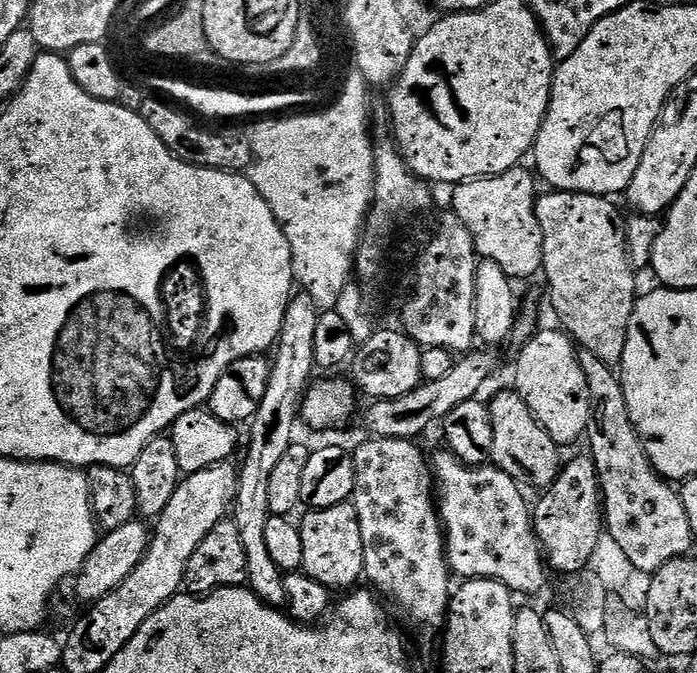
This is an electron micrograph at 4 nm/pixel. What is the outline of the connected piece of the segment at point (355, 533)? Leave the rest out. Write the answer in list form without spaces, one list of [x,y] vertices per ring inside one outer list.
[[[345,502],[339,504],[338,506],[330,506],[329,508],[317,508],[315,510],[309,511],[307,513],[309,516],[305,518],[304,524],[299,525],[301,540],[302,540],[302,572],[309,578],[316,580],[321,583],[322,586],[328,588],[329,590],[336,590],[336,588],[348,588],[351,589],[353,586],[351,584],[356,584],[365,575],[364,571],[364,543],[362,542],[362,530],[360,529],[360,522],[358,520],[358,514],[356,513],[356,505],[352,502]]]

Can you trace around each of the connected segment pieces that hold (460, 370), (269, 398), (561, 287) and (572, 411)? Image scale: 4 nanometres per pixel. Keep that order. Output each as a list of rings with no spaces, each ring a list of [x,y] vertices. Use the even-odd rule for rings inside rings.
[[[467,357],[462,364],[448,371],[441,379],[429,379],[410,394],[402,395],[394,400],[375,401],[375,404],[366,416],[366,422],[371,430],[371,435],[382,437],[398,437],[400,439],[415,439],[419,437],[432,422],[441,421],[448,416],[450,410],[462,402],[473,400],[478,395],[478,390],[483,386],[488,370],[476,364],[474,357]]]
[[[296,294],[289,300],[280,338],[274,348],[276,360],[271,361],[269,386],[257,406],[256,415],[250,420],[252,441],[248,444],[248,457],[244,460],[244,469],[241,467],[238,472],[234,519],[238,534],[242,534],[242,546],[246,546],[247,587],[265,604],[273,606],[287,605],[288,596],[284,588],[285,573],[266,540],[267,522],[273,517],[270,510],[270,474],[274,474],[274,466],[278,466],[288,449],[293,447],[296,420],[298,424],[305,395],[314,380],[312,371],[318,368],[314,354],[314,330],[320,321],[320,313],[320,308],[307,294]]]
[[[559,190],[541,195],[537,199],[536,217],[544,234],[544,274],[547,274],[552,292],[552,307],[558,314],[563,329],[585,350],[590,351],[613,368],[624,359],[629,320],[636,307],[638,291],[630,244],[623,239],[626,234],[624,220],[609,197],[586,195]]]
[[[540,330],[519,352],[515,391],[554,443],[561,446],[574,443],[583,432],[585,435],[589,431],[592,422],[592,395],[580,365],[577,345],[563,331]]]

